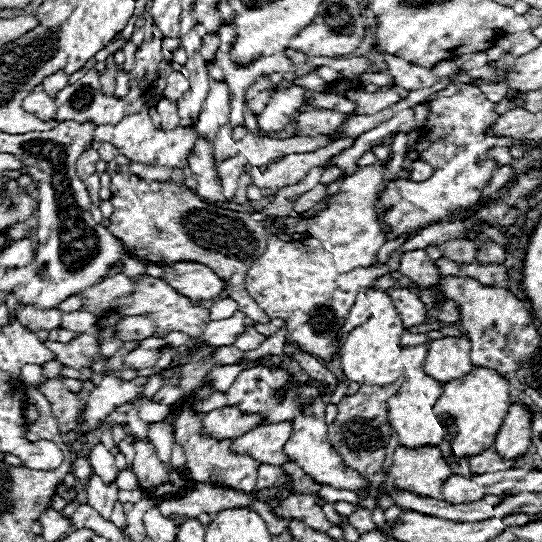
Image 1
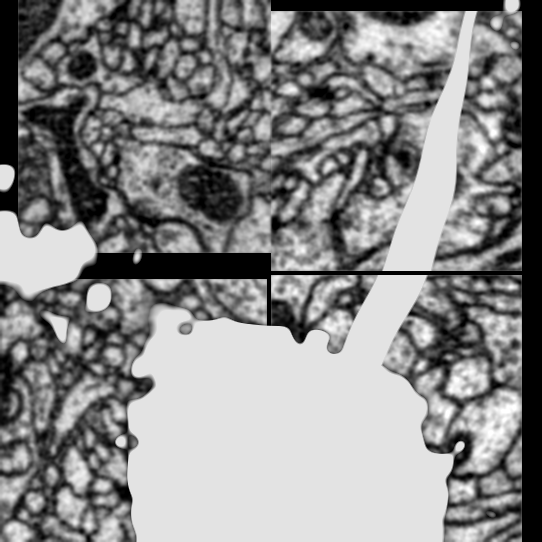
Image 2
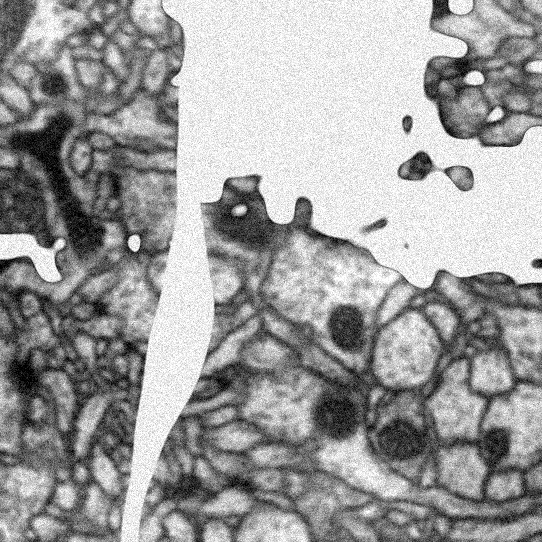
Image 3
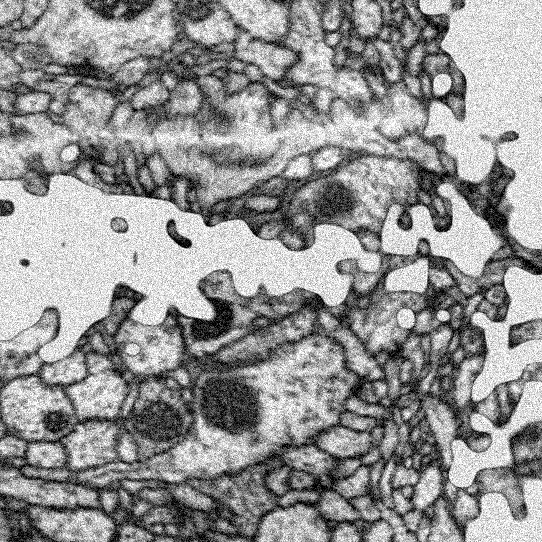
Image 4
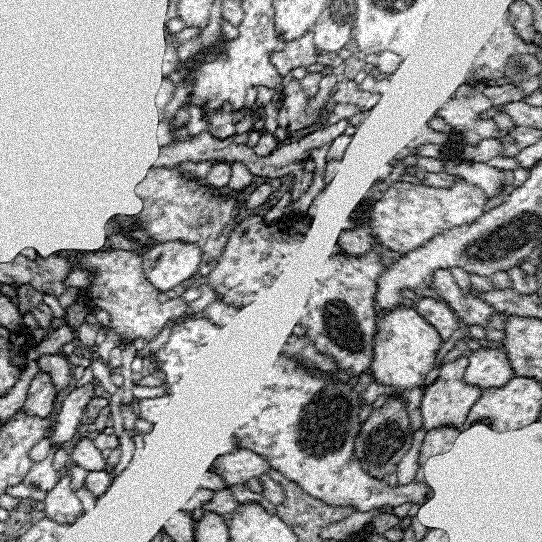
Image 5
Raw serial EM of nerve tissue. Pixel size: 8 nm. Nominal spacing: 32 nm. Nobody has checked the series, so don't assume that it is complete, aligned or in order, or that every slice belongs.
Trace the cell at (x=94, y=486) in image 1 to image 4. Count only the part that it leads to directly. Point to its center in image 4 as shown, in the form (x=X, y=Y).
(x=444, y=535)

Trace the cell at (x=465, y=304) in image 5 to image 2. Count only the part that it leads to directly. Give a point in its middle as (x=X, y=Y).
(x=437, y=303)

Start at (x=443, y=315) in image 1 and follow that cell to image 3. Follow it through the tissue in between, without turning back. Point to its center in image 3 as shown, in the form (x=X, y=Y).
(x=489, y=324)

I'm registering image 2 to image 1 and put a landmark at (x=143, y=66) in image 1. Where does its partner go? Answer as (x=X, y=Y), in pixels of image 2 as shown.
(x=150, y=44)

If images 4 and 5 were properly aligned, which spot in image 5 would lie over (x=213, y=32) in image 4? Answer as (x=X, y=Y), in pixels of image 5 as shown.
(x=329, y=38)

